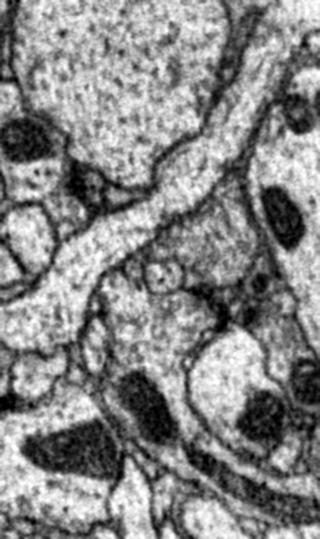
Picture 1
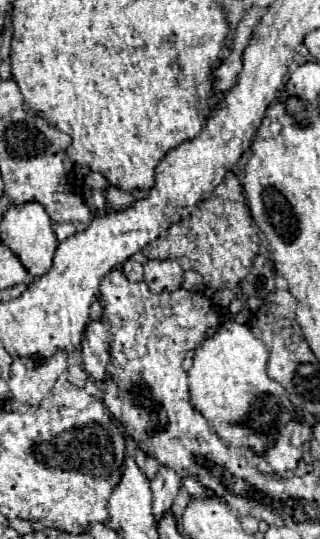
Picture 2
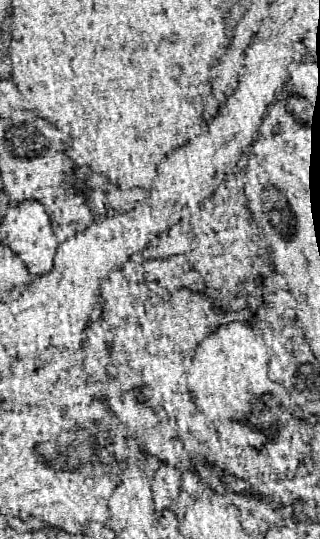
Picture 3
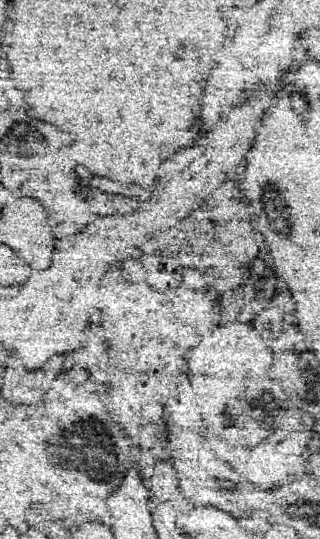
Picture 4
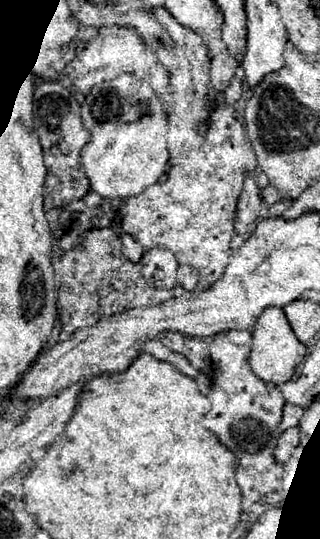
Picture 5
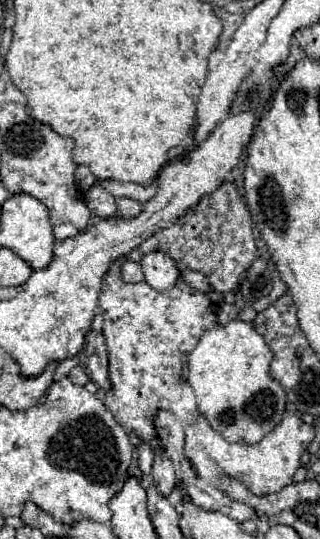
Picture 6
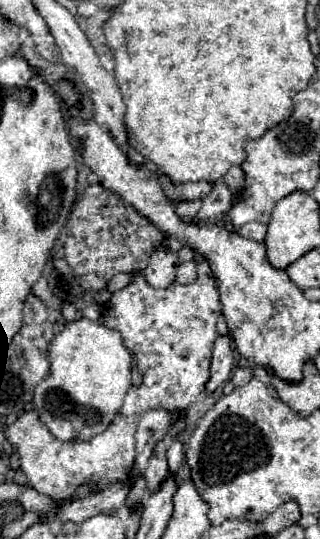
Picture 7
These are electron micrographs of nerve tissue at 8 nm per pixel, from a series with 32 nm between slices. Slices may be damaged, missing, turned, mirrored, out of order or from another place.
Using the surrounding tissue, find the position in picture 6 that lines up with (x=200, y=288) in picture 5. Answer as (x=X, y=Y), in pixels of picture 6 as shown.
(x=116, y=264)

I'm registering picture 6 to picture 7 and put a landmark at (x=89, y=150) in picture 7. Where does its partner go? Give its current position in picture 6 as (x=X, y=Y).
(x=230, y=150)

